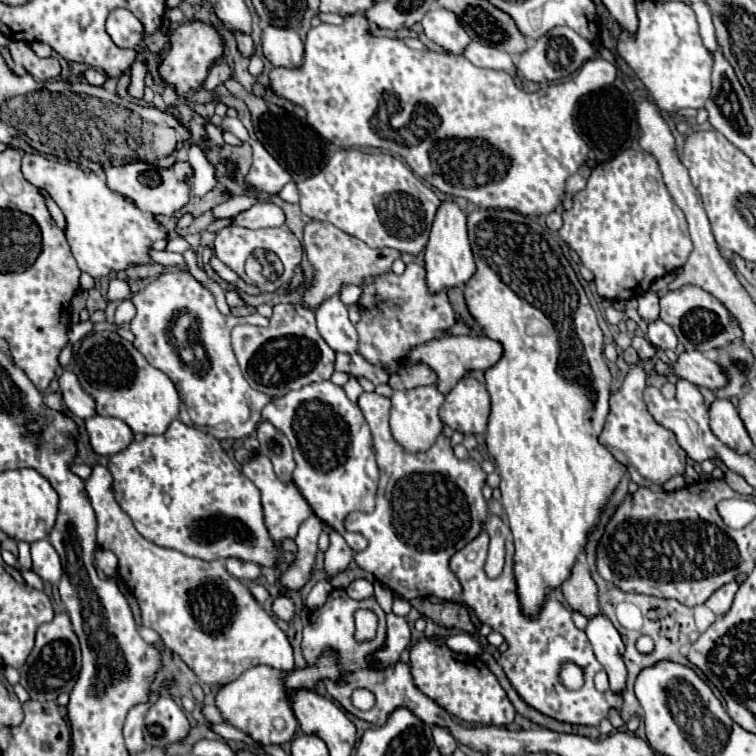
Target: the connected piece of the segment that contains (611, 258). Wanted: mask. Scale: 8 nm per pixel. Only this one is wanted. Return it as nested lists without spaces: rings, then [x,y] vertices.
[[[623,150],[619,156],[593,168],[587,188],[573,200],[571,210],[563,210],[563,226],[559,236],[579,254],[581,262],[591,270],[597,294],[607,300],[631,300],[645,294],[657,278],[681,268],[691,250],[687,220],[681,208],[669,196],[657,170],[657,160],[641,150]]]

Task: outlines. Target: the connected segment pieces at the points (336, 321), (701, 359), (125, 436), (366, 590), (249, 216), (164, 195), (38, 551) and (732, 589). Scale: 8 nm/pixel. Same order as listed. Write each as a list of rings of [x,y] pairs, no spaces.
[[[339,294],[325,300],[317,310],[317,328],[335,352],[357,352],[357,330]]]
[[[697,350],[683,352],[677,360],[677,364],[673,364],[673,374],[677,378],[689,380],[691,384],[703,386],[709,390],[719,390],[729,384],[727,370],[723,370],[717,362],[709,360],[707,356],[703,356]]]
[[[93,416],[87,422],[91,448],[101,456],[113,456],[133,442],[133,430],[119,418]]]
[[[353,580],[349,586],[347,586],[347,594],[355,600],[363,600],[363,598],[369,598],[373,596],[373,584],[369,580]]]
[[[255,204],[235,214],[231,220],[233,226],[241,226],[241,228],[273,228],[273,226],[283,226],[285,214],[275,204]]]
[[[133,162],[133,164],[125,164],[125,166],[117,166],[117,168],[107,168],[107,186],[129,198],[139,210],[149,212],[149,214],[165,214],[171,216],[173,212],[181,210],[187,202],[189,202],[189,186],[185,182],[185,176],[191,172],[187,162],[175,162],[169,170],[159,170],[157,166],[145,164],[145,162]]]
[[[37,540],[31,544],[31,558],[33,558],[33,570],[51,584],[57,584],[61,578],[61,562],[55,548],[49,544],[49,540]]]
[[[729,582],[729,584],[721,586],[705,604],[707,604],[717,616],[721,616],[721,614],[725,614],[725,612],[729,610],[729,606],[733,604],[733,596],[735,596],[737,588],[739,588],[737,582]]]

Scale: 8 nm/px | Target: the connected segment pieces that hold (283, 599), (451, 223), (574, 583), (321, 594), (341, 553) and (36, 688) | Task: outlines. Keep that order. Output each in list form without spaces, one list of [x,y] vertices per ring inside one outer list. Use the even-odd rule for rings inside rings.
[[[283,590],[273,600],[273,612],[277,618],[281,618],[285,622],[293,622],[293,618],[295,618],[295,604]]]
[[[443,202],[437,210],[437,216],[429,234],[429,242],[425,246],[425,270],[427,270],[425,280],[431,294],[465,286],[475,274],[473,252],[467,238],[467,220],[455,202]]]
[[[577,562],[569,574],[569,578],[561,584],[563,596],[567,604],[573,610],[579,610],[583,616],[599,614],[599,602],[597,602],[597,586],[589,574],[589,570]]]
[[[319,582],[319,584],[315,584],[315,586],[311,588],[307,600],[305,600],[307,608],[309,608],[309,610],[319,610],[319,608],[325,604],[325,600],[327,600],[327,596],[329,596],[331,590],[333,590],[333,586],[331,586],[329,582]]]
[[[331,532],[329,536],[331,536],[331,546],[325,552],[325,570],[327,570],[327,574],[337,574],[349,566],[353,552],[347,546],[347,542],[343,540],[343,536],[339,536],[337,532]]]
[[[55,614],[53,622],[39,626],[35,648],[31,650],[25,664],[19,668],[21,674],[19,684],[27,690],[31,700],[49,702],[49,700],[57,700],[59,694],[69,694],[73,690],[79,678],[79,670],[81,670],[81,650],[79,650],[79,640],[73,634],[69,616]]]

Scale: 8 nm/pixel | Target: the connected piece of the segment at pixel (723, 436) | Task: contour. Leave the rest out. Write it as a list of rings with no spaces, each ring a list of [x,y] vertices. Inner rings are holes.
[[[715,398],[715,402],[709,406],[709,424],[713,434],[739,454],[753,450],[753,442],[745,430],[739,410],[731,400]]]

